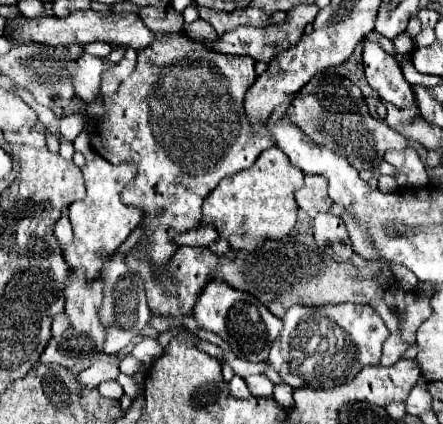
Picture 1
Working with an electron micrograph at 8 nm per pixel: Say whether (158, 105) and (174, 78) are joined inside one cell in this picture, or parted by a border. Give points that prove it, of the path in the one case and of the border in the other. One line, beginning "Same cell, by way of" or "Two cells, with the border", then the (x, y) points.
Same cell, by way of (168, 93)

